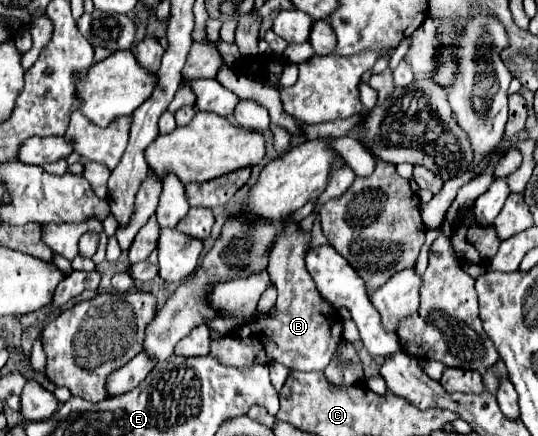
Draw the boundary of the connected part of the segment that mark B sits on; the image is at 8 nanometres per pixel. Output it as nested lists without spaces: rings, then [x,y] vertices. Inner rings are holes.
[[[290,224],[288,230],[284,230],[280,242],[276,244],[276,250],[270,254],[268,260],[270,280],[278,288],[276,314],[260,314],[252,322],[236,328],[232,334],[212,338],[212,358],[222,362],[224,366],[234,366],[240,370],[270,362],[280,362],[288,370],[300,372],[326,370],[330,362],[336,362],[340,366],[350,364],[338,354],[342,344],[342,318],[338,310],[320,296],[314,280],[304,266],[304,250],[308,246],[310,234],[300,234],[296,224]]]

